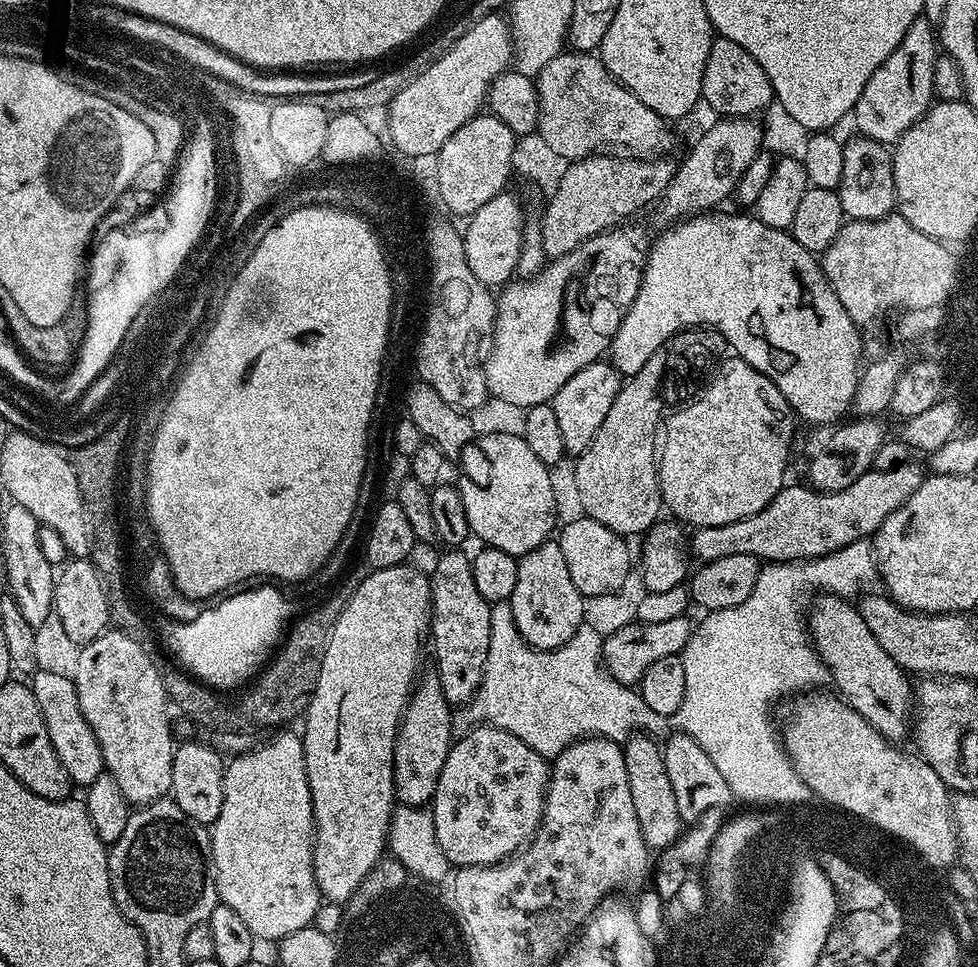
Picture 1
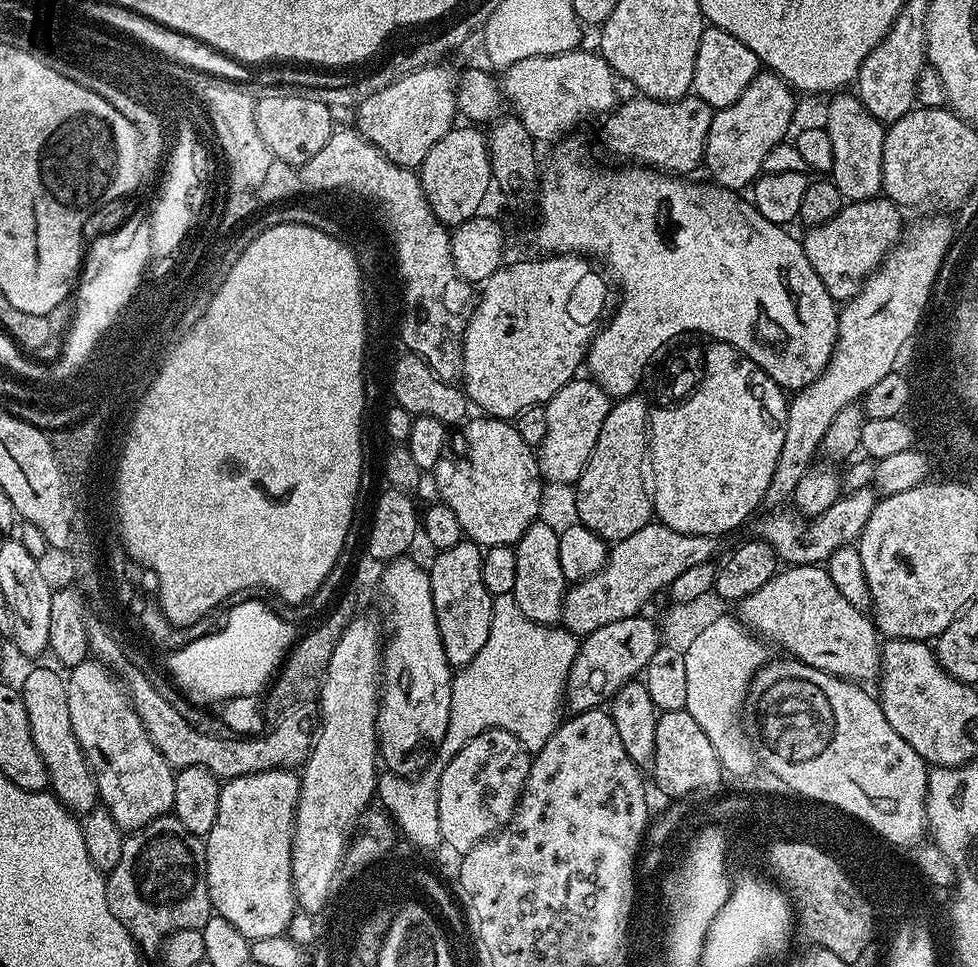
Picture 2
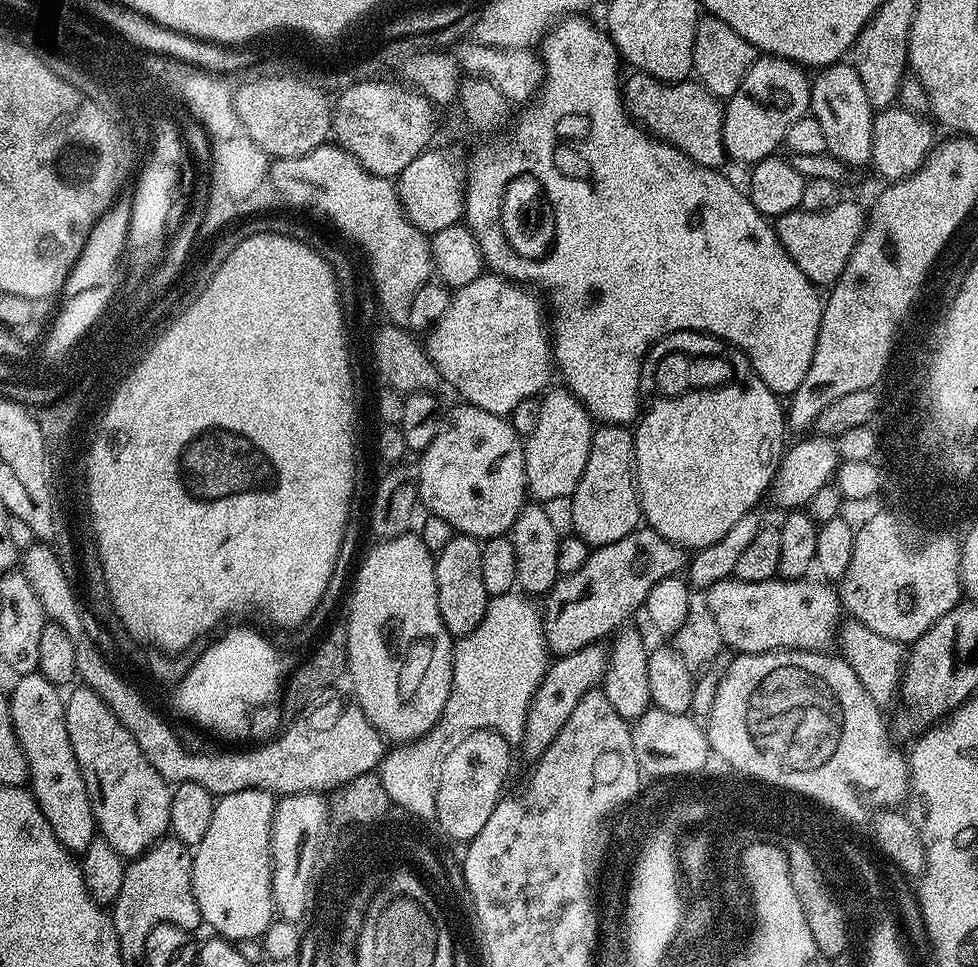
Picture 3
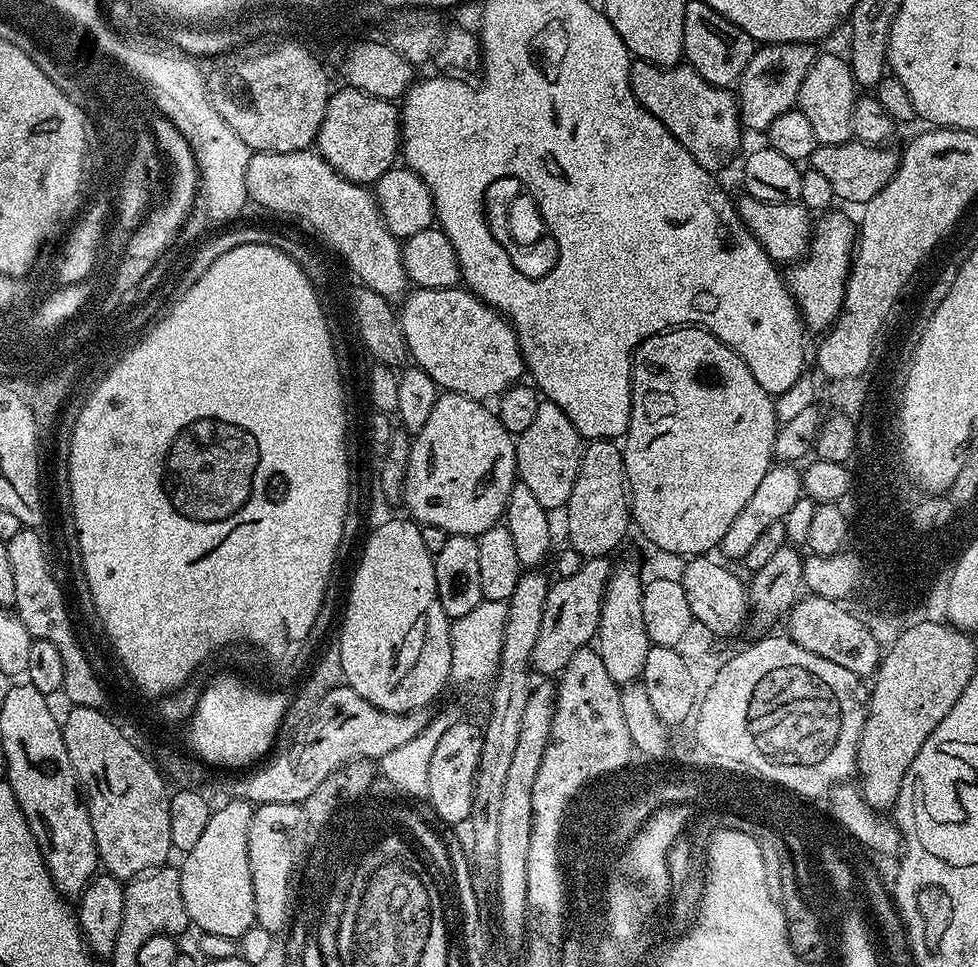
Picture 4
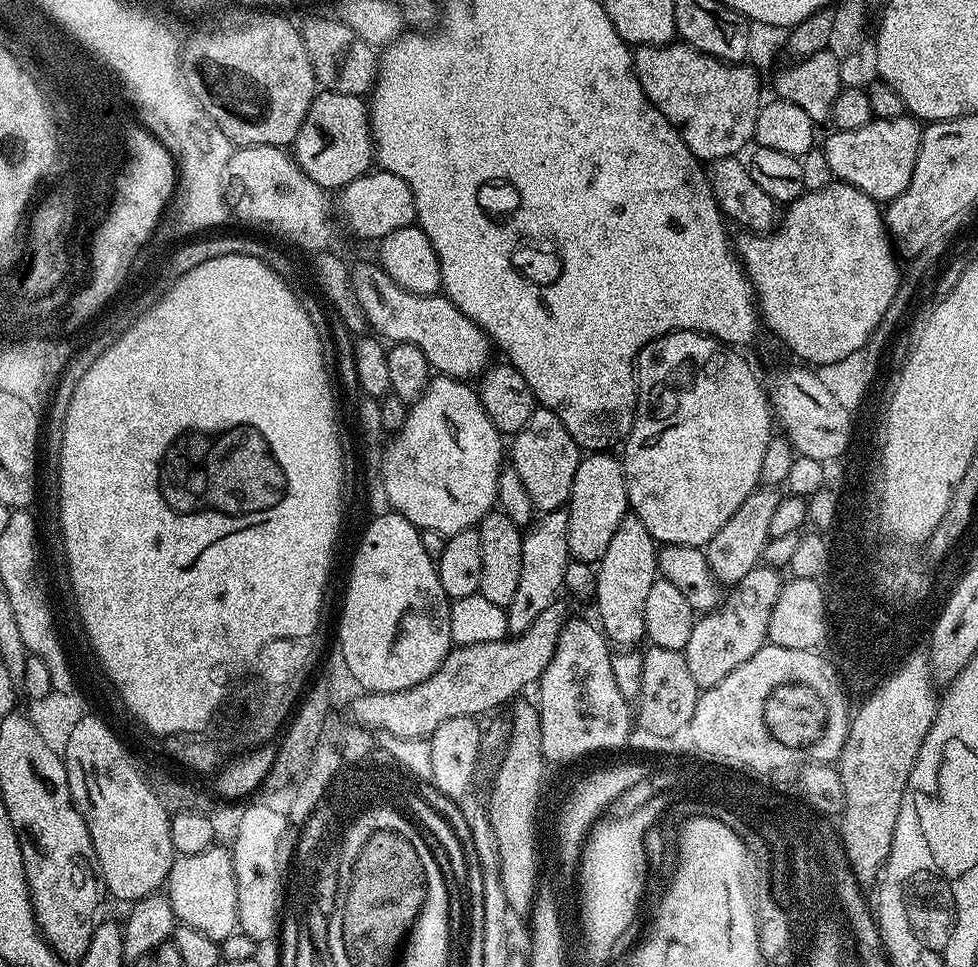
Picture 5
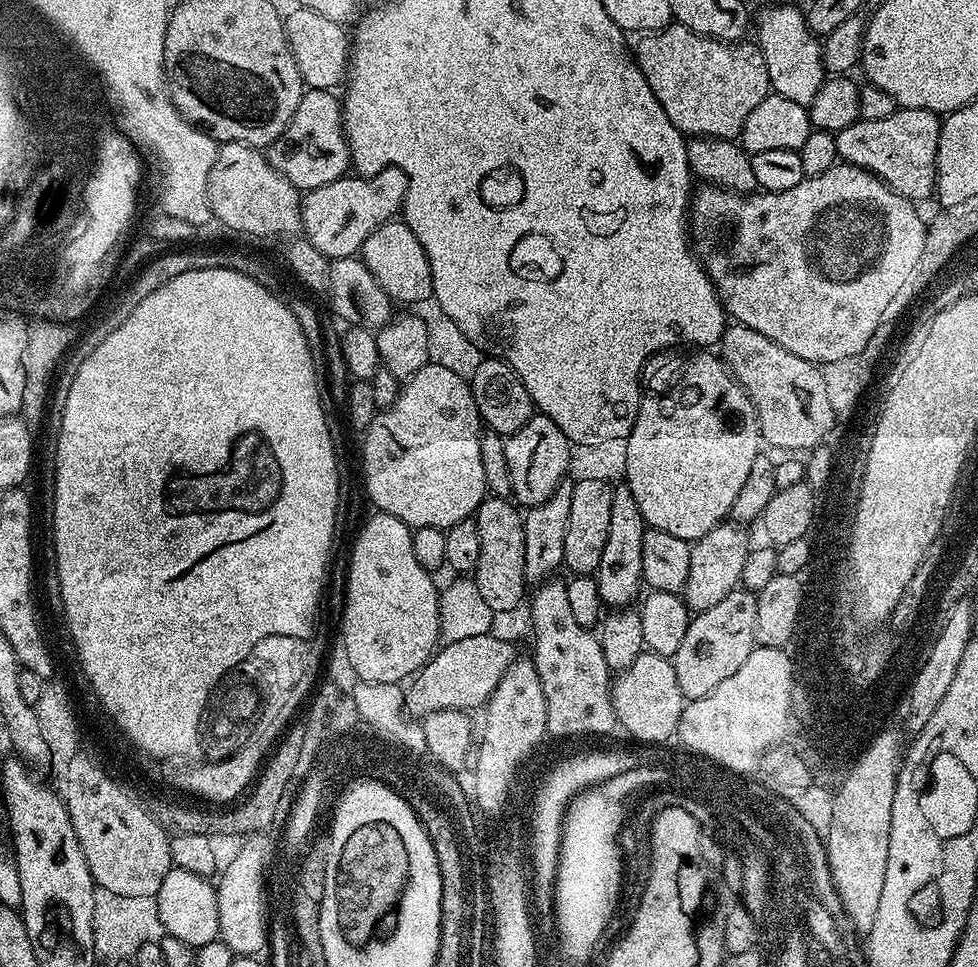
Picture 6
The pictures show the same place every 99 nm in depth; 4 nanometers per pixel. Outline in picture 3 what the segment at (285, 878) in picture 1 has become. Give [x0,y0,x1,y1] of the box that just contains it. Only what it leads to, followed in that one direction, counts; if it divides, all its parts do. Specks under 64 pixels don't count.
[192,790,277,940]

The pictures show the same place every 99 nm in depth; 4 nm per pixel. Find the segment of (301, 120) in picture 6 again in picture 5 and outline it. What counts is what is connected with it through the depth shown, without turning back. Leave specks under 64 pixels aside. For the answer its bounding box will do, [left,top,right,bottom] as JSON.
[290,91,374,190]

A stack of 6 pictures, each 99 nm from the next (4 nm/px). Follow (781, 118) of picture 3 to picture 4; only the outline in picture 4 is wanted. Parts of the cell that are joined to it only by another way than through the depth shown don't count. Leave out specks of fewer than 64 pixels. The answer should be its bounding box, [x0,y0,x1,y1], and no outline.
[738,43,817,134]

